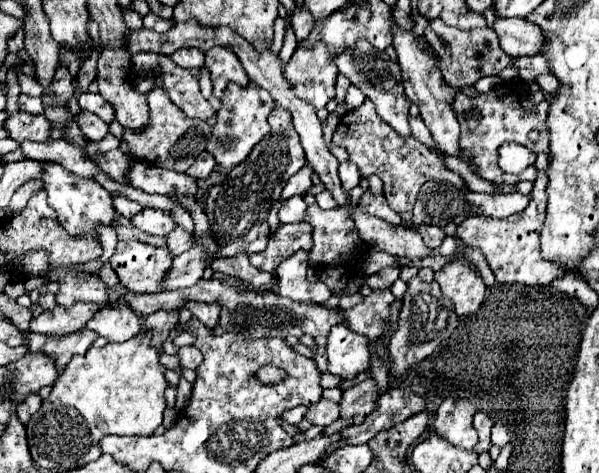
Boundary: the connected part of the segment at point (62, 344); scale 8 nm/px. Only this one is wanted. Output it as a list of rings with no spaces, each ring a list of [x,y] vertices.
[[[81,328],[81,330],[61,336],[61,338],[27,332],[27,346],[33,352],[43,352],[43,354],[53,356],[57,360],[57,370],[61,372],[65,368],[67,360],[71,360],[71,356],[87,352],[97,338],[99,338],[99,334],[89,328]]]

